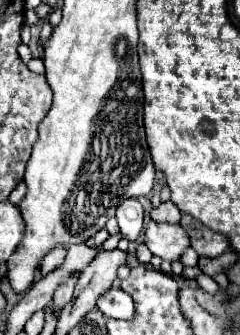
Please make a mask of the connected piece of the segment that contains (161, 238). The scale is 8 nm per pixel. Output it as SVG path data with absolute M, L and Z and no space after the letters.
M150 221L144 237L144 245L152 251L152 255L166 261L178 261L182 251L190 247L188 235L180 225Z

